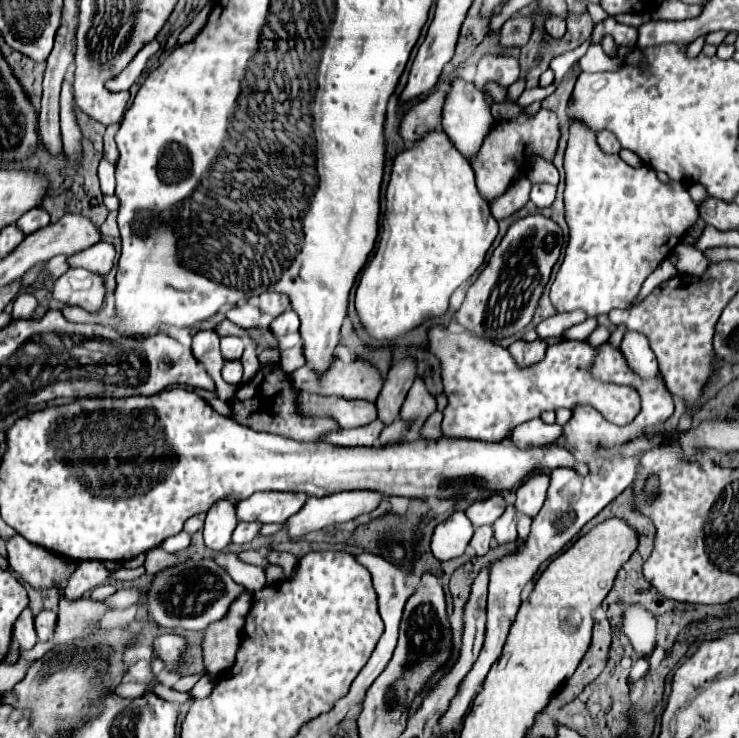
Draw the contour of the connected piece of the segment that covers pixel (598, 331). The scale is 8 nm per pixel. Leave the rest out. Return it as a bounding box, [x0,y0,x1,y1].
[587,324,609,346]

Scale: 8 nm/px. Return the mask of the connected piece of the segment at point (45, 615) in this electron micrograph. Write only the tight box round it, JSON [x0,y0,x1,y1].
[35,610,57,642]

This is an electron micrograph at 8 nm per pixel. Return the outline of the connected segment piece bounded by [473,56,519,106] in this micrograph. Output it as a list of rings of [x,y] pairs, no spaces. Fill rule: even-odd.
[[[483,56],[479,66],[477,66],[477,74],[475,74],[473,84],[483,92],[487,104],[493,106],[495,100],[487,92],[487,84],[495,82],[501,88],[507,88],[507,86],[511,86],[517,80],[519,80],[519,62],[517,62],[517,58],[509,58],[509,56]]]

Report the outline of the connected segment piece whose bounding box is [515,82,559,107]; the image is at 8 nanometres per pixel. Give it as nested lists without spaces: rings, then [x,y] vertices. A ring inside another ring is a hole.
[[[553,82],[553,84],[547,87],[538,86],[537,88],[533,89],[525,89],[515,104],[525,107],[535,101],[541,101],[547,96],[551,95],[553,90],[557,90],[557,86],[559,86],[559,84],[557,84],[557,82]]]

